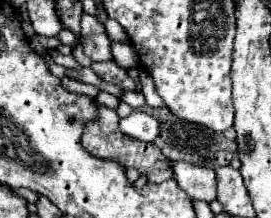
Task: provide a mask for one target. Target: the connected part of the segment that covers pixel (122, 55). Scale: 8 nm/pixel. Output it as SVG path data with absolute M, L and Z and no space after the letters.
M112 41L112 55L114 55L114 61L116 61L122 69L138 67L138 55L134 53L134 47L128 45L128 43Z

